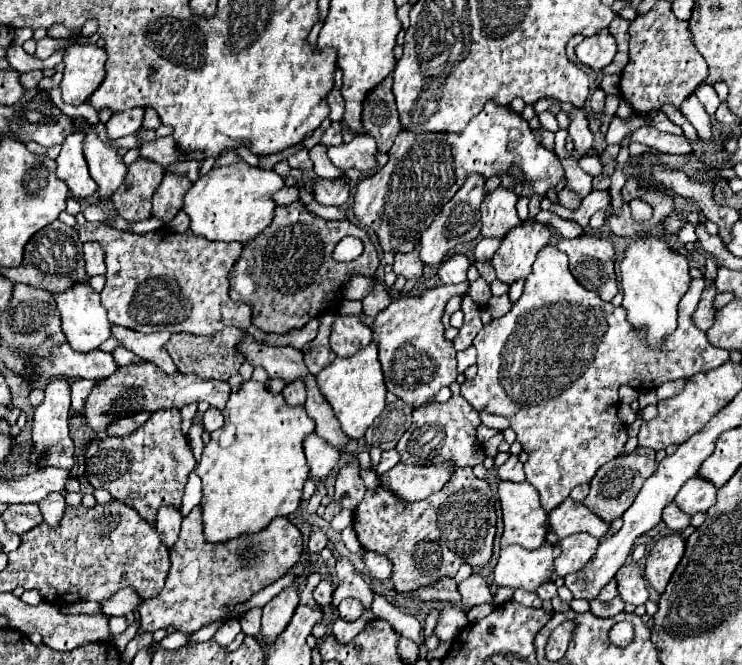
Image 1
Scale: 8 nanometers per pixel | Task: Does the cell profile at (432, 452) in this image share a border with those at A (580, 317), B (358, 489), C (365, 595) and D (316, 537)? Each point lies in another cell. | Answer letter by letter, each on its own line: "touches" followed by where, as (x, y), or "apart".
A: touches (469, 402)
B: apart
C: apart
D: apart

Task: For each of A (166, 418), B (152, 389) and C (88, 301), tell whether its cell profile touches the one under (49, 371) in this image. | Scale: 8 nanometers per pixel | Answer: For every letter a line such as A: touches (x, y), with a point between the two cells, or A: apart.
A: apart
B: touches (109, 376)
C: touches (80, 351)

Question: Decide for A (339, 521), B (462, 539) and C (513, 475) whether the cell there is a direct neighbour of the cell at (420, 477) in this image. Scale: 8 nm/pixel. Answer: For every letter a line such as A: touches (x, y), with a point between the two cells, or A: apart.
A: apart
B: touches (420, 499)
C: apart

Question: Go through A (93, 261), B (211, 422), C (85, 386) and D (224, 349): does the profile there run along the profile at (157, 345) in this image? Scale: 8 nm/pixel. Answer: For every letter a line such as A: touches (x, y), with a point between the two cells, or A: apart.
A: apart
B: apart
C: apart
D: touches (169, 353)

